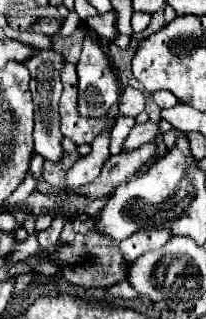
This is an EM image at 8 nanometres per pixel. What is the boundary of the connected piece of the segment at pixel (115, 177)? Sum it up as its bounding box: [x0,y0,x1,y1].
[74,143,156,199]

